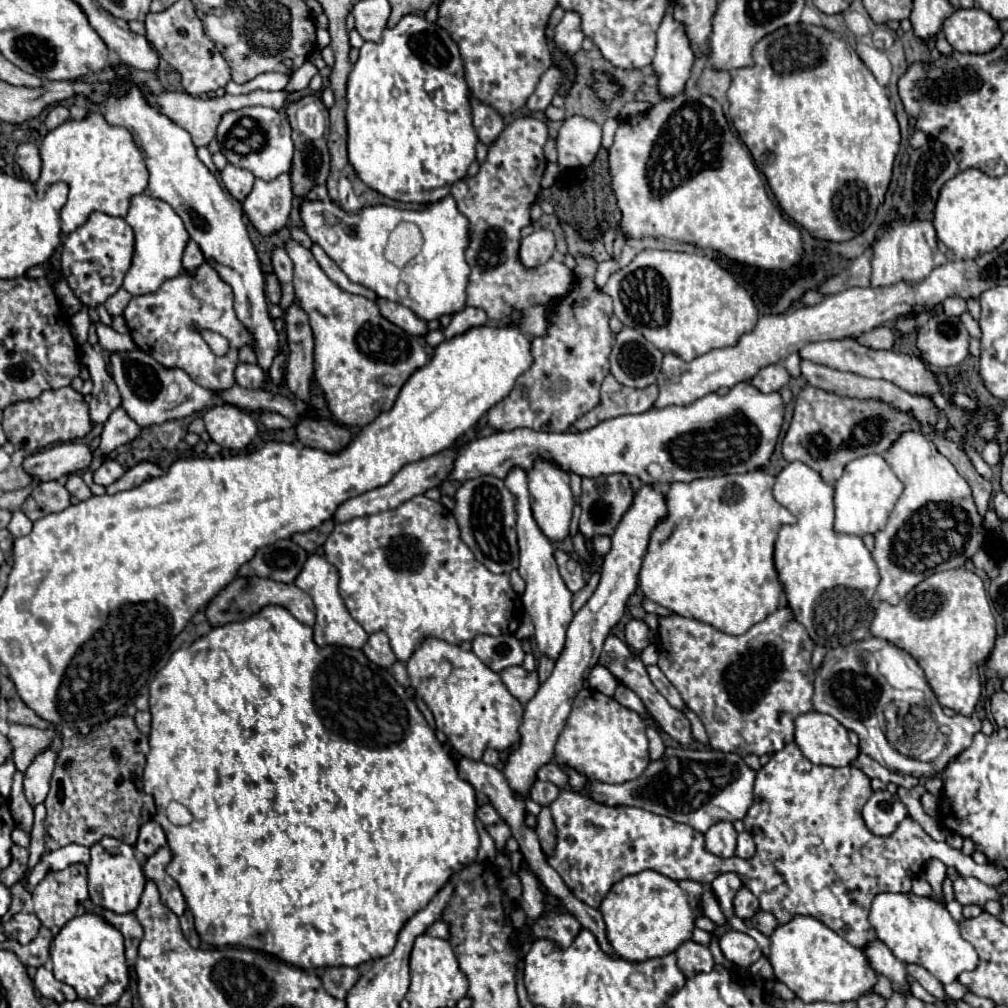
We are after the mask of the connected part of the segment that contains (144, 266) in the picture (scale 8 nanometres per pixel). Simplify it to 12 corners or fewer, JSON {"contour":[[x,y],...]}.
{"contour":[[133,196],[135,232],[123,278],[131,296],[153,294],[183,272],[189,234],[163,200]]}

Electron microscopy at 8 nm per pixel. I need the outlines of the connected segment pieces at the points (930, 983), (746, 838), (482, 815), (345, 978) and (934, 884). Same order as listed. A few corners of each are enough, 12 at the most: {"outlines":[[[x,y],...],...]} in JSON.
{"outlines":[[[907,964],[909,972],[929,994],[947,998],[943,984],[919,964]],[[749,832],[737,838],[735,856],[751,858],[755,854],[755,842]],[[491,804],[477,808],[475,816],[485,826],[501,822]],[[325,968],[325,990],[345,1000],[359,974],[353,968]],[[941,860],[925,864],[925,880],[933,888],[931,898],[945,904],[941,884],[947,866]]]}

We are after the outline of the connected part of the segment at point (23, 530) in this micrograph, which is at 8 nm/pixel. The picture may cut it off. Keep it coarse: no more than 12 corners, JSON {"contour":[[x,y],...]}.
{"contour":[[21,510],[13,512],[7,530],[13,536],[31,532],[31,522]]}

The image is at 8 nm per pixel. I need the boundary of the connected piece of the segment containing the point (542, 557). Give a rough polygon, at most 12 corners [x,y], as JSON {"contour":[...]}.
{"contour":[[527,474],[505,486],[517,498],[521,596],[535,644],[557,660],[573,618],[549,538],[529,502]]}

